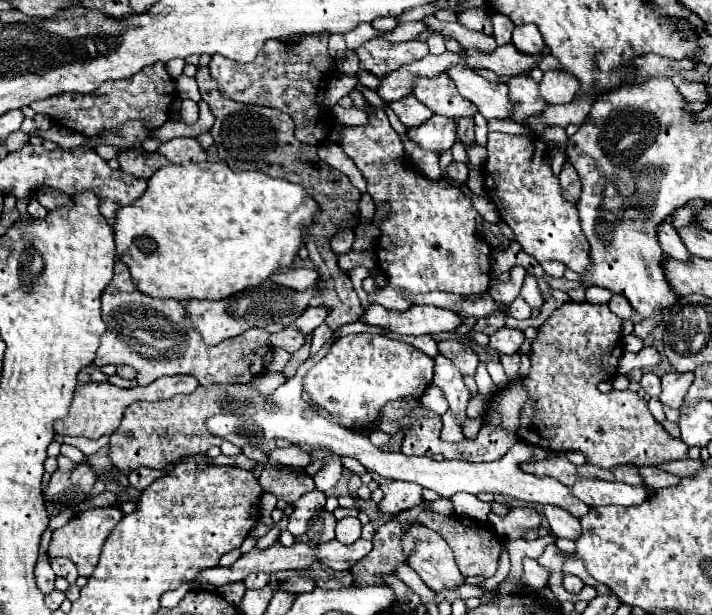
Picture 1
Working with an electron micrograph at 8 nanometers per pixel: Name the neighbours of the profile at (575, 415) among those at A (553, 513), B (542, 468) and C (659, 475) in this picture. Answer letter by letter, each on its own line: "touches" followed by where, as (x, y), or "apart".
A: apart
B: touches (597, 466)
C: touches (649, 466)

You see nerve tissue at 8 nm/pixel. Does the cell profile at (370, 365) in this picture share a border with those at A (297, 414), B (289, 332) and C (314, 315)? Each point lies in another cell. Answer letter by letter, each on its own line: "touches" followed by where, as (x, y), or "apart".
A: touches (317, 361)
B: apart
C: apart

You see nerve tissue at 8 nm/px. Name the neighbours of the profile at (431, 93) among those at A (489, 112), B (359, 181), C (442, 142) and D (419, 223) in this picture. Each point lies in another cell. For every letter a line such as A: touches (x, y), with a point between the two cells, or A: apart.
A: touches (460, 93)
B: apart
C: touches (444, 115)
D: apart

